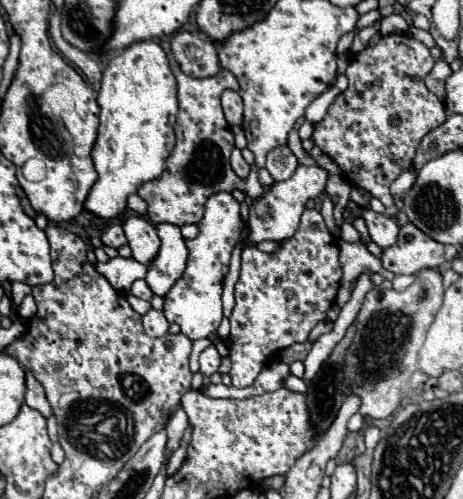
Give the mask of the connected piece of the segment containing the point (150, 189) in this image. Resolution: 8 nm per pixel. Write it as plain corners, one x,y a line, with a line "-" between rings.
170,58
170,68
178,80
178,118
176,118
176,146
174,152
168,158
166,172
146,182
138,194
148,204
148,218
152,224
170,222
176,226
184,224
198,224
204,216
206,200
216,192
246,192
244,180
234,174
230,168
230,150
234,146
232,130
224,118
222,106
220,106
220,94
226,88
238,90
238,82
232,72
222,70
218,76
212,78
192,78
186,76
174,58

